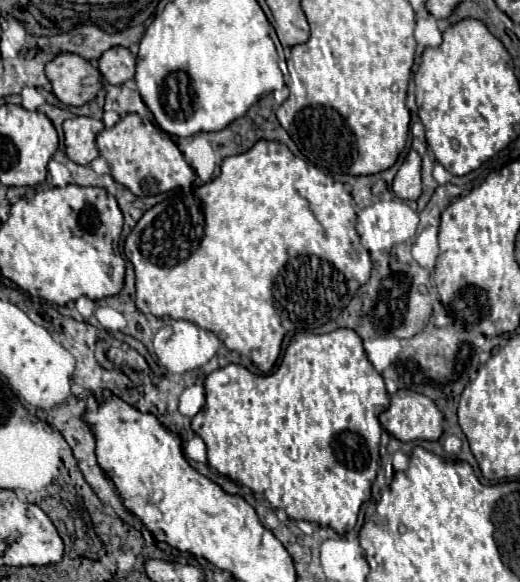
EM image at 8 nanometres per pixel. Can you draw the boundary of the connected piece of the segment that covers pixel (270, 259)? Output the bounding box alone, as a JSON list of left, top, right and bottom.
[125,140,371,375]

